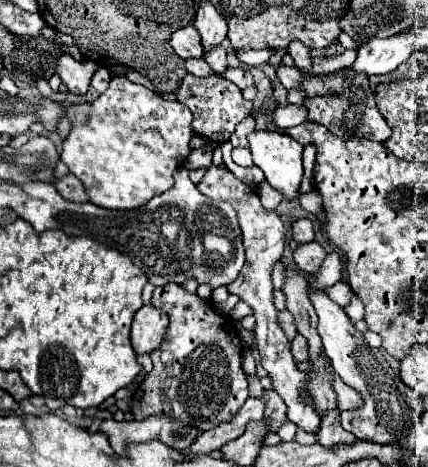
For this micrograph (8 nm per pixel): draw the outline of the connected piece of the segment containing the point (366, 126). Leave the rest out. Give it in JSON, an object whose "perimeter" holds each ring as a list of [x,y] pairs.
{"perimeter":[[[351,76],[349,84],[345,84],[345,92],[341,96],[313,96],[305,98],[303,106],[307,108],[307,122],[317,122],[325,126],[331,134],[337,138],[349,140],[349,138],[369,138],[375,142],[385,142],[391,136],[391,128],[375,108],[375,96],[369,88],[369,82],[365,76]]]}

